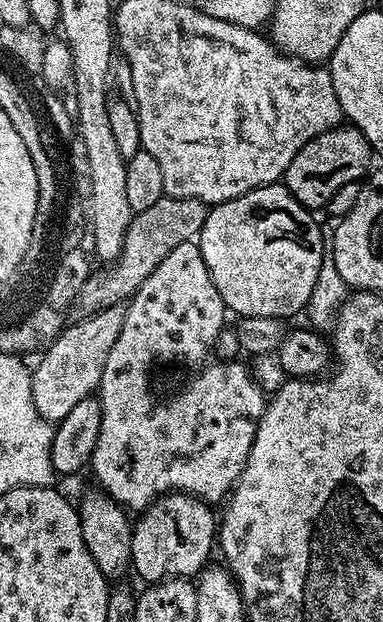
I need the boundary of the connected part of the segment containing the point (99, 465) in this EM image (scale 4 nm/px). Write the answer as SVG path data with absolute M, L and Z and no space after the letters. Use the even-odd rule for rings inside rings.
M187 241L174 247L174 251L170 251L170 255L166 255L166 259L158 263L158 267L154 267L150 279L146 279L146 283L142 283L142 287L138 287L138 291L132 294L127 302L122 331L118 335L118 340L114 342L114 347L110 347L106 367L102 367L102 379L98 390L102 407L102 427L90 462L90 473L96 476L96 481L100 484L97 486L125 510L143 511L165 493L173 491L188 493L200 501L209 503L217 503L216 501L220 500L223 502L235 489L248 462L250 447L256 438L256 428L264 414L266 393L253 377L253 370L247 364L239 365L240 361L236 359L208 361L208 356L213 356L214 346L226 328L224 316L226 316L224 300L222 295L218 295L218 287L214 287L214 279L210 279L206 259L202 259L202 251L196 241Z

